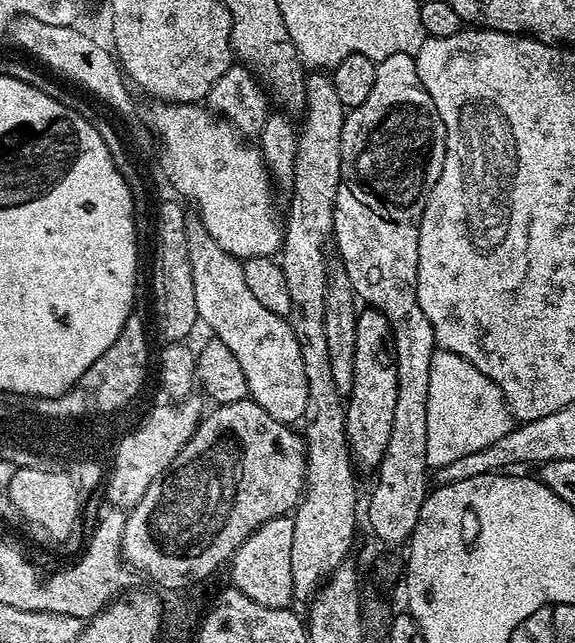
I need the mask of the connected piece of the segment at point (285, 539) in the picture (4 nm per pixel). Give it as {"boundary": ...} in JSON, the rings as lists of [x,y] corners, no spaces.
{"boundary":[[[279,516],[258,526],[242,546],[232,555],[231,587],[238,589],[246,598],[254,598],[261,606],[292,608],[294,604],[294,577],[290,574],[290,546],[294,542],[292,516]]]}

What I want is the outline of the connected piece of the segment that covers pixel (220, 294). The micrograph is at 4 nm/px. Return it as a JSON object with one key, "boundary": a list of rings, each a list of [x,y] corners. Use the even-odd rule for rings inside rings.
{"boundary":[[[196,218],[188,222],[188,257],[194,274],[194,302],[198,302],[203,327],[205,324],[215,339],[230,346],[230,354],[238,358],[238,366],[246,374],[250,399],[262,406],[270,418],[278,418],[278,422],[292,426],[303,421],[308,397],[306,369],[302,367],[302,350],[298,350],[291,323],[274,314],[274,310],[266,310],[254,298],[246,286],[243,263],[222,250]]]}

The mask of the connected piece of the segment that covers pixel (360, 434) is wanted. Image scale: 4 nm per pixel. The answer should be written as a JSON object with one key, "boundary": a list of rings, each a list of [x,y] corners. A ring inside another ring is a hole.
{"boundary":[[[365,307],[357,315],[356,329],[358,339],[354,341],[354,386],[347,393],[344,409],[346,438],[353,465],[361,473],[371,473],[379,469],[390,442],[390,430],[394,430],[394,406],[398,402],[398,366],[394,354],[394,334],[386,314],[376,308]]]}

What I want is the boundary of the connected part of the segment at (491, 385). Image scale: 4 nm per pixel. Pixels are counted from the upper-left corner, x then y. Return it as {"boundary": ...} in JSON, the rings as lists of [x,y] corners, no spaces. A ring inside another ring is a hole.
{"boundary":[[[438,350],[430,358],[430,390],[432,391],[432,444],[426,442],[429,469],[435,470],[450,462],[463,458],[465,454],[474,454],[478,450],[490,446],[490,442],[498,442],[502,434],[514,427],[514,417],[508,408],[502,390],[478,366],[466,362],[453,352]],[[456,396],[464,396],[464,408],[456,404]],[[448,400],[448,404],[444,404]],[[456,404],[456,408],[452,408]]]}

